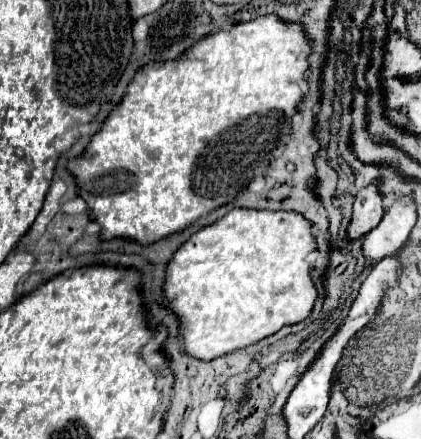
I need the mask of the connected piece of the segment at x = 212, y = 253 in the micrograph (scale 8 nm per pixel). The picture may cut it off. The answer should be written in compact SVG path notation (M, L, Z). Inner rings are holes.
M233 208L223 218L203 226L187 242L183 242L165 270L163 296L179 322L183 348L189 356L199 360L213 360L217 356L247 348L283 326L305 320L317 298L311 282L311 266L305 258L315 250L311 224L297 212L269 212Z

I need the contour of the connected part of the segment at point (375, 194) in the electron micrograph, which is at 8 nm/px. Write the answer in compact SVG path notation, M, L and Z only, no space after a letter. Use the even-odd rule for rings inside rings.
M377 186L361 188L353 206L353 218L347 226L347 240L361 240L371 228L379 224L383 216L383 198Z

